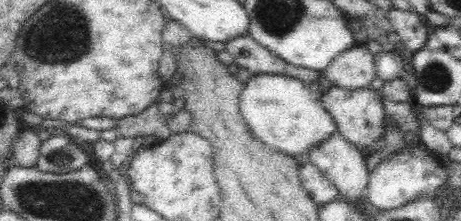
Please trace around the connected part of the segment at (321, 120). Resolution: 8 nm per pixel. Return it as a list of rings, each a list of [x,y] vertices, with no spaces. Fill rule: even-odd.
[[[260,74],[250,77],[240,92],[239,111],[249,128],[272,148],[306,160],[309,151],[337,131],[337,125],[322,106],[319,96],[300,79],[286,75]]]

